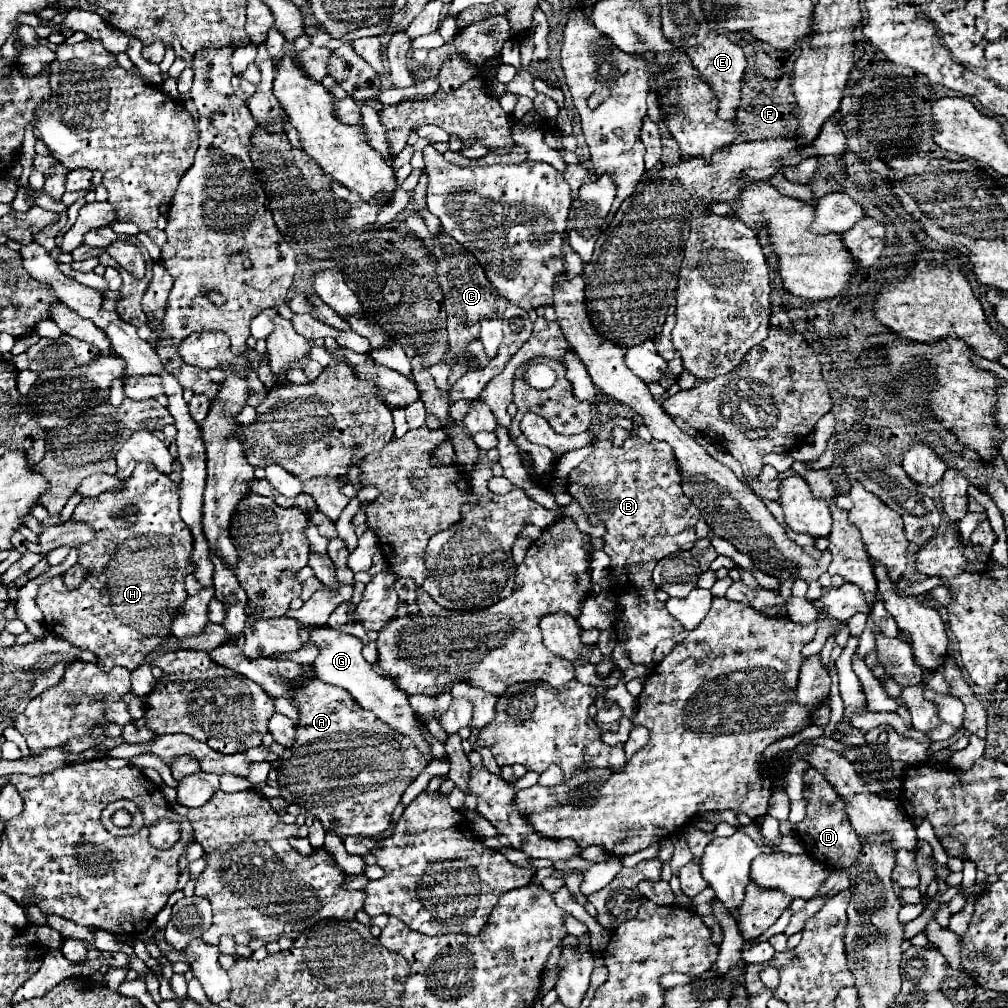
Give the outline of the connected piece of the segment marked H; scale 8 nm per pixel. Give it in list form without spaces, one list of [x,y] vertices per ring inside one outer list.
[[[140,462],[120,492],[84,498],[74,510],[74,520],[78,520],[78,514],[80,520],[86,520],[96,530],[96,540],[82,544],[78,556],[78,562],[90,570],[90,576],[74,590],[66,588],[61,575],[40,586],[36,602],[44,614],[46,630],[82,650],[94,652],[100,670],[112,670],[116,666],[136,670],[146,660],[156,658],[156,654],[176,650],[178,640],[172,638],[170,622],[180,612],[184,598],[188,598],[184,578],[196,570],[196,564],[192,564],[192,532],[180,518],[180,484],[168,474],[160,474],[152,464]]]

